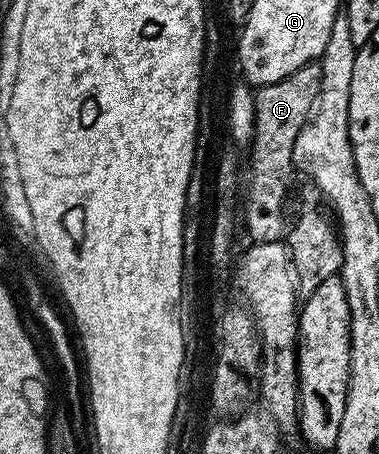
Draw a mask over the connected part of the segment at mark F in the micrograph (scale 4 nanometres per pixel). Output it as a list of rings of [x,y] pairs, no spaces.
[[[318,62],[307,63],[297,73],[289,73],[281,81],[268,87],[258,88],[255,96],[255,139],[251,142],[251,176],[247,179],[247,200],[241,203],[241,221],[247,225],[250,237],[257,243],[278,243],[284,238],[289,227],[289,219],[283,216],[283,202],[287,199],[287,186],[293,172],[293,143],[306,125],[315,109],[317,93],[321,89],[321,69]]]

